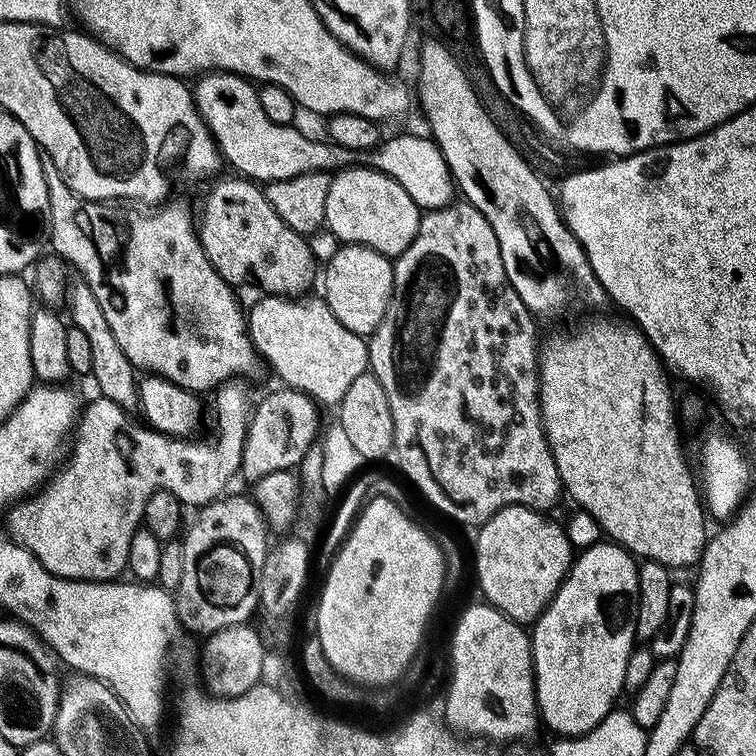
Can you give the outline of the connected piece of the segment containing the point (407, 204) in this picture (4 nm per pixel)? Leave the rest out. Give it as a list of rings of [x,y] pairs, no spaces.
[[[371,166],[360,167],[341,168],[332,176],[330,194],[326,194],[324,223],[327,231],[334,233],[337,240],[344,244],[361,244],[370,250],[378,250],[378,254],[389,258],[401,256],[418,234],[422,210],[416,205],[414,198],[410,198],[410,194],[406,194],[406,190],[402,190],[402,186],[394,182],[394,178]]]

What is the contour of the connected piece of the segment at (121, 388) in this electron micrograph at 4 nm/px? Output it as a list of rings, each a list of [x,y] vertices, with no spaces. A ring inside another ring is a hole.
[[[81,280],[75,281],[70,287],[66,297],[66,309],[70,312],[69,321],[73,327],[85,331],[86,338],[93,356],[93,368],[91,379],[96,379],[99,395],[110,398],[118,406],[126,410],[132,410],[138,404],[138,372],[132,367],[132,363],[126,358],[126,354],[119,349],[118,342],[114,339],[114,334],[110,326],[106,323],[105,315],[102,314],[98,300],[94,297],[93,291],[88,284]]]

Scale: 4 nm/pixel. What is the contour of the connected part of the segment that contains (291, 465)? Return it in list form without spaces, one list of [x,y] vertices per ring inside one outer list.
[[[280,386],[277,389],[257,408],[255,405],[248,422],[248,432],[244,435],[239,475],[245,476],[249,482],[266,478],[266,474],[274,474],[274,470],[295,469],[317,443],[318,433],[322,428],[321,409],[315,400],[296,388]]]

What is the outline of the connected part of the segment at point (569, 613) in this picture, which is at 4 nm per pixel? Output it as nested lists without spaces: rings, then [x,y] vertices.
[[[601,542],[591,544],[583,549],[573,559],[572,567],[564,575],[564,581],[560,583],[560,589],[552,596],[551,602],[544,607],[543,612],[536,617],[530,628],[532,641],[532,676],[536,680],[536,706],[543,727],[557,732],[560,738],[575,738],[585,736],[590,730],[594,730],[608,716],[609,712],[617,707],[616,699],[624,692],[624,679],[626,678],[626,662],[630,658],[632,649],[637,643],[636,639],[636,603],[638,602],[638,560],[632,553],[625,550],[621,544],[615,542]]]

